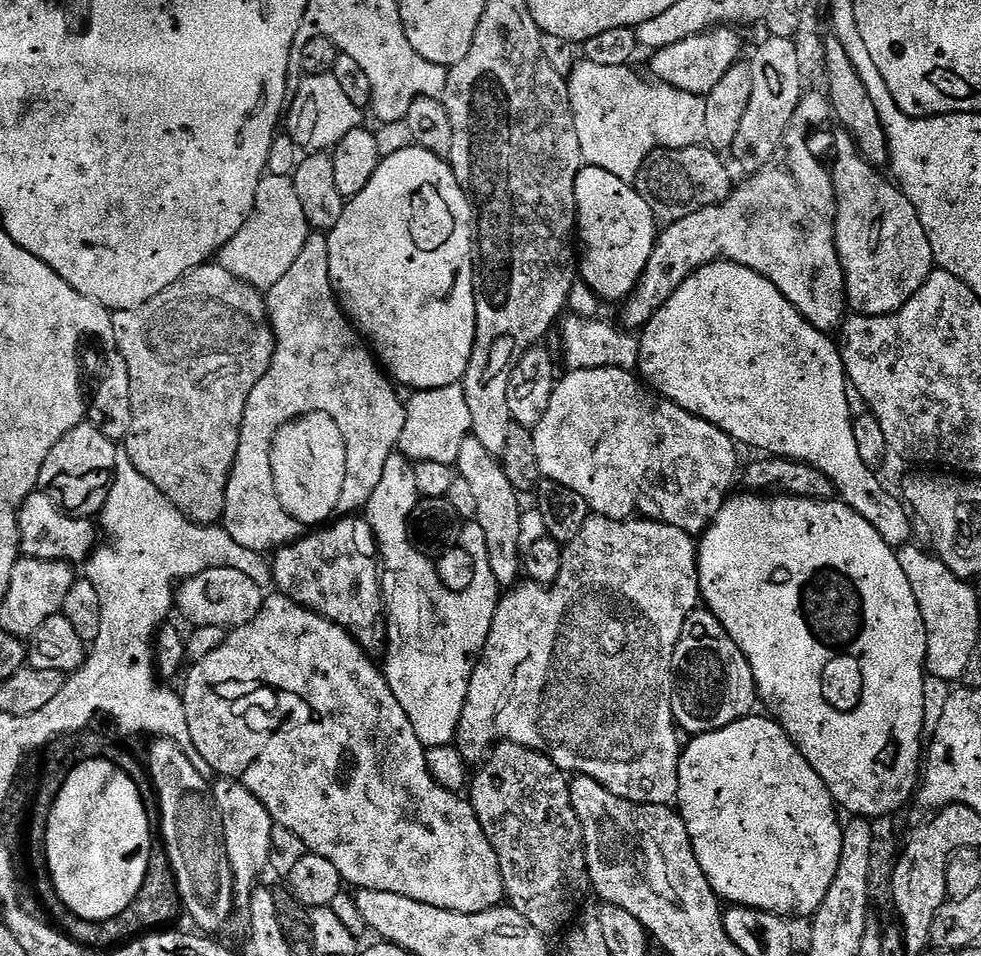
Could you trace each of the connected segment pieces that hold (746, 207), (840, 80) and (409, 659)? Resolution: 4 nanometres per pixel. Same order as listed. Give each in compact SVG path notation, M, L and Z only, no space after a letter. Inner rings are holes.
M793 127L784 138L775 159L766 167L744 178L733 187L732 192L720 204L698 210L678 222L667 225L657 235L656 245L650 254L650 262L638 282L638 286L623 301L624 324L628 330L643 330L666 306L666 302L702 266L715 260L729 260L746 266L762 278L774 282L778 290L794 307L814 325L819 332L835 333L843 325L848 308L848 297L844 290L844 271L836 249L836 191L832 185L831 171L812 153L808 145L808 132Z
M835 38L825 39L825 72L824 76L828 80L826 95L828 103L832 105L832 114L835 123L840 123L839 127L851 136L856 143L856 148L870 163L877 166L884 166L889 163L888 139L884 133L882 122L878 118L878 110L874 110L874 102L870 102L870 94L866 94L866 86L854 70L854 62L846 54L842 42Z
M484 568L480 574L480 584L463 591L460 600L456 600L456 596L448 596L448 591L440 596L440 600L444 600L444 612L448 612L448 616L444 616L444 624L440 624L440 616L432 620L432 624L440 628L440 632L436 632L436 644L440 644L440 648L400 648L400 656L392 656L392 680L388 685L394 690L398 702L402 702L402 710L406 710L406 718L410 718L410 726L414 726L414 734L418 734L425 749L446 746L455 741L458 722L466 706L466 694L470 690L472 671L477 666L478 657L490 634L499 597L500 587L493 570ZM464 648L472 648L472 652L464 656Z

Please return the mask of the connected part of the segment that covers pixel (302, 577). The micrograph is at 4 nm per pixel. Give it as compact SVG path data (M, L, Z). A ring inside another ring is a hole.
M356 514L345 516L309 532L301 540L283 545L275 556L271 561L272 579L275 587L280 587L279 595L289 596L304 608L342 626L366 650L385 647L388 622L381 588L382 564L367 519Z

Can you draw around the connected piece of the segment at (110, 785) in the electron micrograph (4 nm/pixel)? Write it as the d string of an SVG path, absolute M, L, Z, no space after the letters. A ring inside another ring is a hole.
M89 758L67 773L56 801L52 803L44 835L48 872L56 887L57 901L83 920L109 920L122 914L122 910L134 902L138 890L142 890L142 882L150 866L154 824L148 820L151 820L150 813L144 809L138 786L112 761Z

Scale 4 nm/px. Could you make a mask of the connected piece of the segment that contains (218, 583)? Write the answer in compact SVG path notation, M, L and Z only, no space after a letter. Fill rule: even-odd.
M215 568L183 581L175 593L174 604L178 612L189 620L189 625L197 628L218 626L231 630L238 626L246 626L246 622L255 618L262 610L265 599L265 589L258 582L246 578L242 570Z

